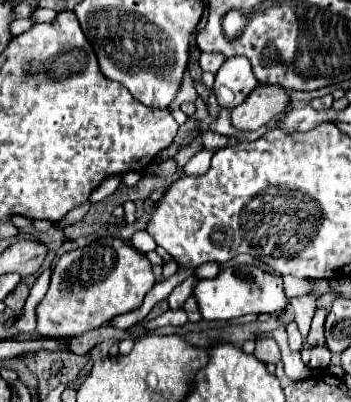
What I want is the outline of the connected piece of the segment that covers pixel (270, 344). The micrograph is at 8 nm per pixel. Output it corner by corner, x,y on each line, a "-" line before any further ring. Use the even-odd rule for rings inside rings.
265,337
265,339
257,339
257,347
255,347
255,357
261,359
263,363
277,363
281,359
279,355
279,345
273,337

